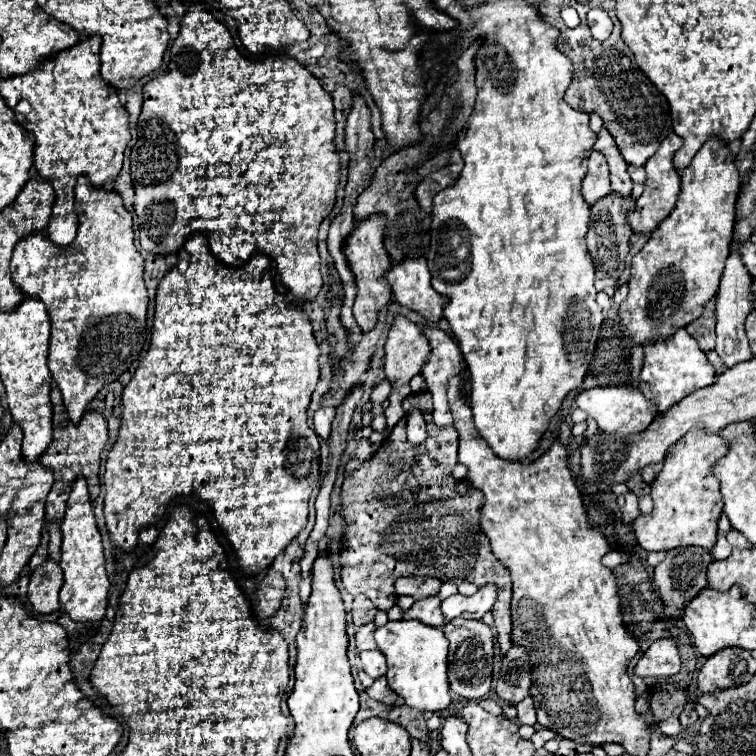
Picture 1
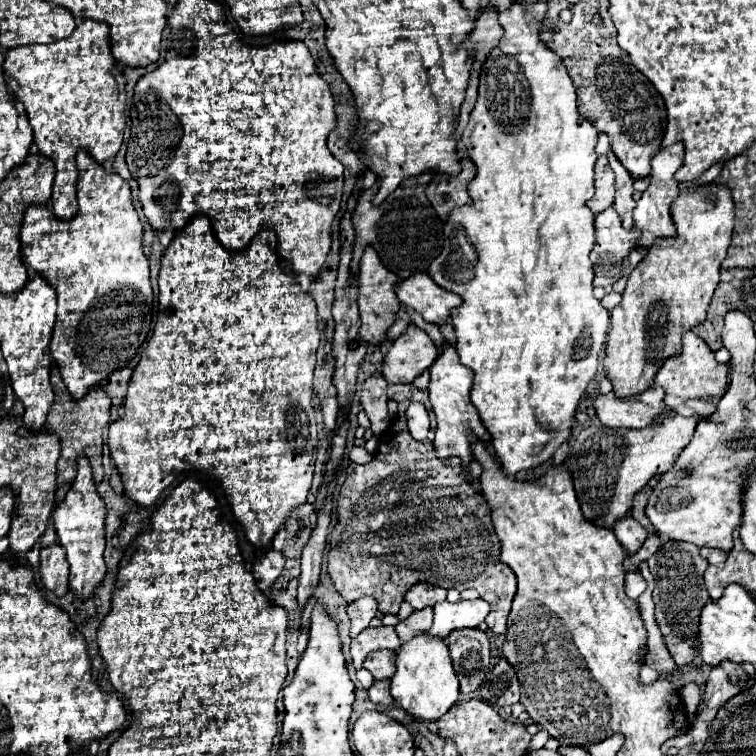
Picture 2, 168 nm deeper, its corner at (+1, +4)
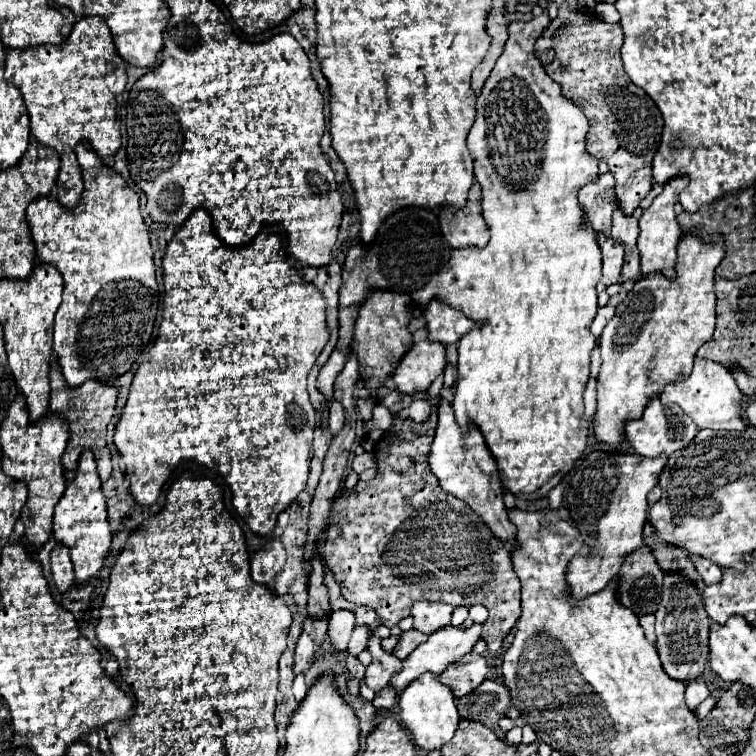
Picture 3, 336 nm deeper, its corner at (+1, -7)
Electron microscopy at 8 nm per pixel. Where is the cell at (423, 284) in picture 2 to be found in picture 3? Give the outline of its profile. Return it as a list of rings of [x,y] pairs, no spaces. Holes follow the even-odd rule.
[[[431,301],[425,307],[425,319],[429,327],[429,339],[443,345],[457,343],[467,331],[475,327],[475,321],[467,319],[461,311],[455,311],[453,307],[447,307],[439,301]]]

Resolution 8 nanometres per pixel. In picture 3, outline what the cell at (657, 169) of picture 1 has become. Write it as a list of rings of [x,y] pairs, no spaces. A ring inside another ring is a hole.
[[[677,177],[673,181],[669,181],[663,189],[663,193],[659,197],[655,197],[655,201],[651,203],[651,207],[647,211],[643,211],[643,217],[639,219],[639,229],[641,235],[637,239],[637,249],[639,249],[639,257],[641,257],[641,271],[647,277],[649,273],[661,273],[671,277],[671,273],[675,271],[675,259],[677,259],[677,243],[681,239],[681,231],[675,219],[675,203],[679,201],[679,193],[687,187],[689,179],[687,177]]]

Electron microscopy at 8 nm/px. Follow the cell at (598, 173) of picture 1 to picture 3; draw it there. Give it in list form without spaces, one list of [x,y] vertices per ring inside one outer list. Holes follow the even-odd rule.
[[[603,173],[595,181],[587,183],[579,191],[579,205],[585,213],[585,223],[597,231],[609,235],[611,231],[611,217],[615,209],[615,193],[613,193],[613,175]]]

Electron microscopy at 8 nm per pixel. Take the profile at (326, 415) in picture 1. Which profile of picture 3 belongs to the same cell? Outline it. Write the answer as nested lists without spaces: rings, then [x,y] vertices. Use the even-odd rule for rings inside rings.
[[[331,401],[329,405],[329,429],[331,433],[339,433],[341,427],[345,423],[345,413],[343,413],[343,405],[339,401]]]

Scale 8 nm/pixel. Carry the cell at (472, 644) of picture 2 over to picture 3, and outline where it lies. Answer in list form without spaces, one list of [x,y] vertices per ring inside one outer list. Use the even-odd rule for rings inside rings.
[[[471,655],[471,661],[459,661],[451,667],[447,667],[447,671],[443,671],[443,675],[439,675],[439,681],[443,685],[447,685],[451,689],[451,693],[459,699],[465,697],[467,693],[475,691],[475,687],[479,687],[485,677],[487,677],[487,661],[481,655]]]

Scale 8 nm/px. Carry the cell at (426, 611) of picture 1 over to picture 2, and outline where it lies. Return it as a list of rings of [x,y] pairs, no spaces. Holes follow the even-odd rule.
[[[431,608],[415,610],[411,616],[407,616],[405,620],[401,620],[395,626],[395,630],[397,630],[397,634],[399,634],[401,640],[409,640],[411,636],[427,632],[431,628],[431,620],[433,620],[433,610]]]

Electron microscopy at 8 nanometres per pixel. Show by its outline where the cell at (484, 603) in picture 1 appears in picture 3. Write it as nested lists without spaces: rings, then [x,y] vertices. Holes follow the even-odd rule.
[[[471,625],[469,629],[463,629],[463,627],[445,627],[443,631],[437,631],[435,635],[431,635],[425,643],[421,643],[405,661],[403,661],[403,669],[401,673],[397,673],[393,679],[391,679],[391,685],[395,687],[397,695],[403,693],[403,689],[415,681],[417,677],[421,677],[423,673],[431,673],[431,675],[441,675],[449,665],[457,663],[463,655],[467,655],[473,645],[479,641],[481,637],[481,627],[483,625]]]

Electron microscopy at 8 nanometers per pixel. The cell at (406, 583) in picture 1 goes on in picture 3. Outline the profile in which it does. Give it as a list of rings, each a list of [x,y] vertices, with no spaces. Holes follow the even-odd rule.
[[[417,601],[413,605],[413,629],[425,633],[425,635],[431,635],[447,625],[451,625],[451,615],[453,615],[453,609],[451,605],[447,603],[431,603],[431,601]]]

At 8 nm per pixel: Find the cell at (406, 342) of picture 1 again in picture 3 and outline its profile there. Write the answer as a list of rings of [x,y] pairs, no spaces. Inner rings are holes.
[[[419,329],[413,333],[413,347],[393,373],[395,387],[407,395],[427,391],[443,373],[445,365],[445,345],[431,343],[427,339],[427,329]]]

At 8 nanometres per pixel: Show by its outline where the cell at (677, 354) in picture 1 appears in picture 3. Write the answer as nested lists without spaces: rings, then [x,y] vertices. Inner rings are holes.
[[[695,359],[693,371],[685,381],[671,383],[659,397],[663,405],[679,405],[699,429],[715,431],[745,431],[747,419],[743,415],[743,393],[739,391],[733,373],[723,365],[709,359]]]

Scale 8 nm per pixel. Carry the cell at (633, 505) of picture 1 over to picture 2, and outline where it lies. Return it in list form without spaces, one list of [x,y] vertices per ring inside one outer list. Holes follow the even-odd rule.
[[[625,514],[623,518],[619,518],[613,524],[613,532],[617,540],[623,544],[623,548],[627,550],[627,554],[635,554],[647,538],[647,530],[631,514]]]

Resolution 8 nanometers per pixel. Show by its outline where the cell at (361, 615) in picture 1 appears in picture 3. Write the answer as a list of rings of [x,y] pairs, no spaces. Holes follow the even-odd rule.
[[[355,627],[351,641],[349,641],[349,655],[359,655],[363,649],[367,649],[367,641],[371,637],[371,631],[367,631],[367,627]]]

